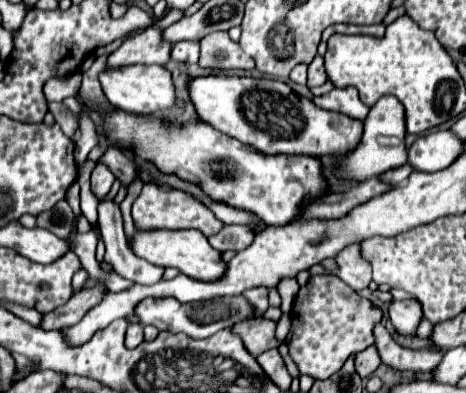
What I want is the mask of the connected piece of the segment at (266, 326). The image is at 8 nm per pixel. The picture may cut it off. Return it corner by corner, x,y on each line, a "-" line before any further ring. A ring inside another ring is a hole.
262,315
256,317
248,317
240,323
234,325
236,333
240,333
246,349
258,357
260,353
278,347
282,341
276,339
276,321
270,321

